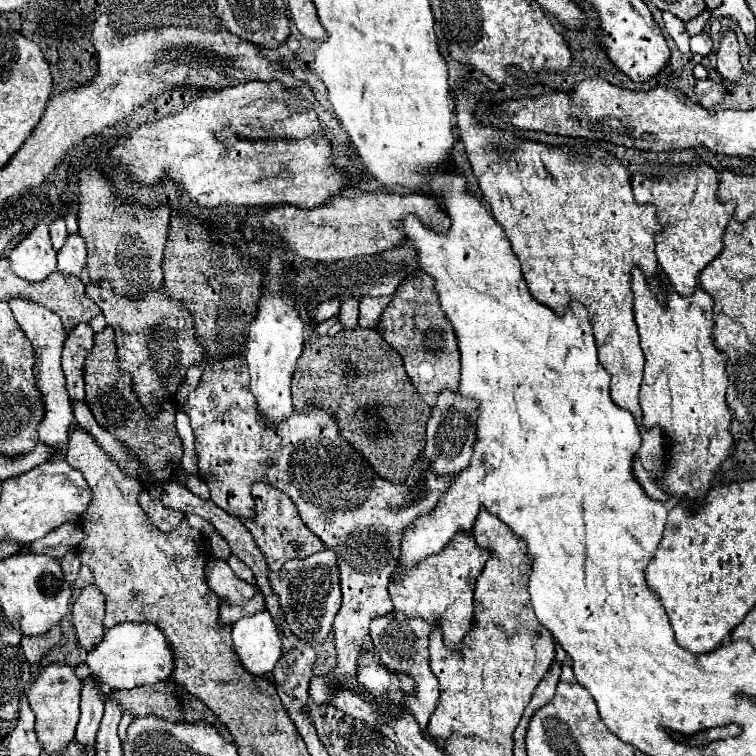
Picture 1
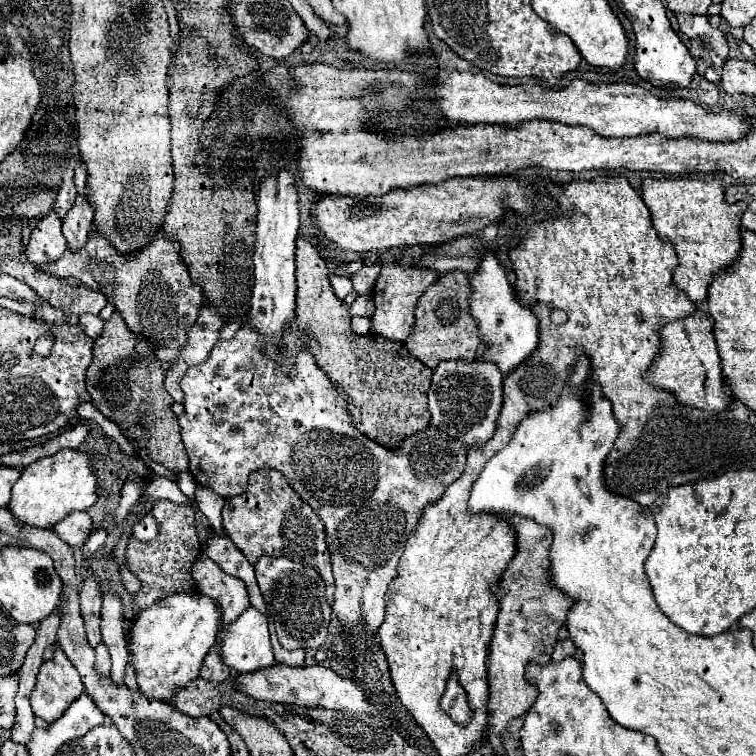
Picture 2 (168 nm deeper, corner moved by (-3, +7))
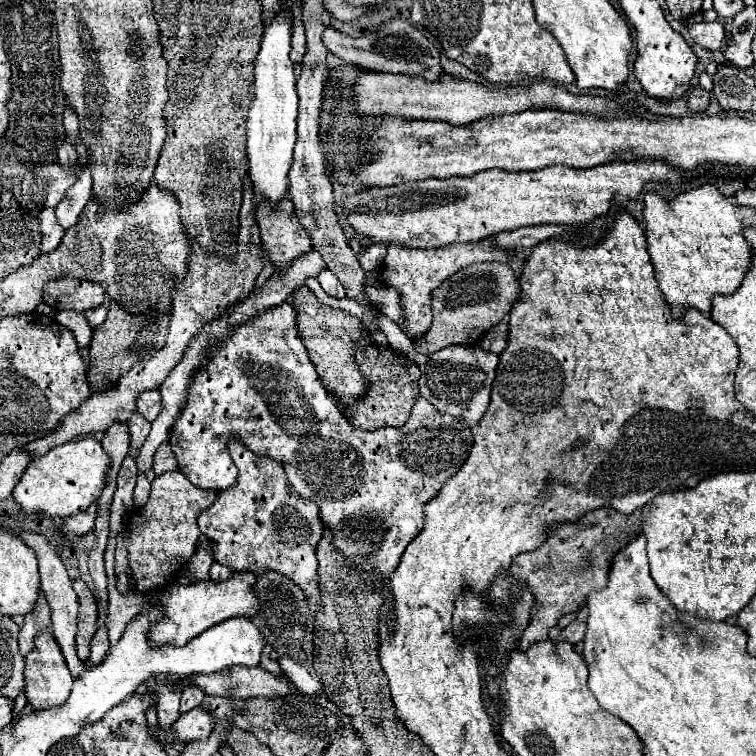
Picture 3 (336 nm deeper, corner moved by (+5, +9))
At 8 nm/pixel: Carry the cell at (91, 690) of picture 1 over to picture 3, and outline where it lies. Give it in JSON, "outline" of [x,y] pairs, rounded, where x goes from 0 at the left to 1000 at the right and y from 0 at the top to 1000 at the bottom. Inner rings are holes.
{"outline":[[[132,829],[119,851],[119,877],[130,880],[135,877],[135,872],[140,869],[140,861],[146,858],[146,848],[143,848],[143,835],[140,829]]]}

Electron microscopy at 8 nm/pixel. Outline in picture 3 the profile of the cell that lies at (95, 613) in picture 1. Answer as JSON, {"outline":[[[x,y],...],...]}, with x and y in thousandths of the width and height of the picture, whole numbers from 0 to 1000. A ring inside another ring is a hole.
{"outline":[[[101,766],[95,771],[101,787],[103,787],[103,798],[106,798],[106,808],[101,816],[103,824],[103,837],[101,837],[101,866],[106,869],[106,874],[116,874],[119,866],[119,845],[127,837],[130,827],[130,803],[127,803],[127,792],[122,779],[108,769]]]}

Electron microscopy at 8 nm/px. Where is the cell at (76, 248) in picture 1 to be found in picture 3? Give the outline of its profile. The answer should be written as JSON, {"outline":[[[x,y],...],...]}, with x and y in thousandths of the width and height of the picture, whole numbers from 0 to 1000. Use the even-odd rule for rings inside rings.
{"outline":[[[111,221],[111,226],[103,234],[103,239],[87,253],[85,263],[74,274],[77,295],[85,303],[95,300],[103,292],[103,284],[108,282],[108,276],[116,269],[119,261],[122,261],[122,234],[119,234],[119,224]]]}

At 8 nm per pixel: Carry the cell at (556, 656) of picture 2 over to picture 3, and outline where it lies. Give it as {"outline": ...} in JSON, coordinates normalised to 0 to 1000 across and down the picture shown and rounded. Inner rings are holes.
{"outline":[[[767,803],[767,806],[765,806],[765,816],[762,816],[751,829],[746,829],[746,832],[733,829],[733,832],[728,835],[728,843],[730,843],[730,845],[743,843],[743,845],[757,848],[759,853],[765,853],[765,851],[772,845],[772,837],[775,837],[775,819],[778,819],[778,806],[775,806],[775,803]]]}

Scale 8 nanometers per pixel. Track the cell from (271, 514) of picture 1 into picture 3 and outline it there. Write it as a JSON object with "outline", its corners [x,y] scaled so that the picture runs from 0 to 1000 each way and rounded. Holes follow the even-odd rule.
{"outline":[[[315,578],[302,583],[302,599],[315,618],[315,636],[310,644],[291,649],[288,665],[262,684],[265,702],[283,718],[283,739],[307,755],[333,755],[339,761],[368,755],[399,779],[407,798],[421,798],[415,729],[429,697],[418,665],[397,657],[384,644],[370,612],[336,602]]]}

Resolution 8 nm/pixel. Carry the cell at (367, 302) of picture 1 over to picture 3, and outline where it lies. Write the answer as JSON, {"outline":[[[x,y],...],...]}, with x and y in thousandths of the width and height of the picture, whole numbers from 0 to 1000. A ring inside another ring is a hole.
{"outline":[[[638,316],[630,321],[603,321],[603,324],[585,327],[585,329],[545,329],[545,327],[524,321],[524,324],[513,324],[513,337],[508,343],[508,356],[505,356],[503,372],[508,377],[526,382],[532,390],[532,406],[534,406],[534,417],[537,417],[534,440],[540,446],[558,446],[569,435],[569,427],[571,427],[571,409],[569,409],[571,385],[579,382],[585,372],[590,372],[598,361],[603,361],[606,356],[619,353],[624,348],[635,348],[635,345],[675,348],[677,340],[680,340],[680,332],[653,327],[653,321],[648,321],[648,316]]]}

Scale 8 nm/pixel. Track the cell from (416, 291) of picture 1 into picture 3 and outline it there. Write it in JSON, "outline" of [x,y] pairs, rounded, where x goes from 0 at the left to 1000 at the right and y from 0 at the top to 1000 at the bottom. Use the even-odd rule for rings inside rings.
{"outline":[[[643,345],[627,348],[595,369],[590,369],[571,390],[574,425],[556,454],[550,454],[553,467],[574,467],[593,456],[630,456],[640,440],[646,440],[656,427],[661,427],[675,406],[688,390],[688,372],[677,353],[669,348]]]}

